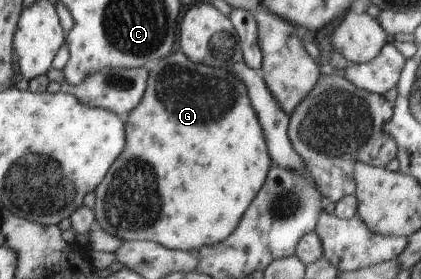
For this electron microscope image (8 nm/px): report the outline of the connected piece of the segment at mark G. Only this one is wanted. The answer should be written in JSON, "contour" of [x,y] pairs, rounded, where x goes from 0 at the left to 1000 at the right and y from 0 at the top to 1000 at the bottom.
{"contour":[[[432,183],[404,190],[354,254],[340,355],[309,398],[297,441],[295,541],[264,591],[245,656],[226,670],[226,810],[292,867],[344,860],[409,896],[449,900],[518,875],[563,821],[646,595],[582,297],[534,247],[463,233]]]}

